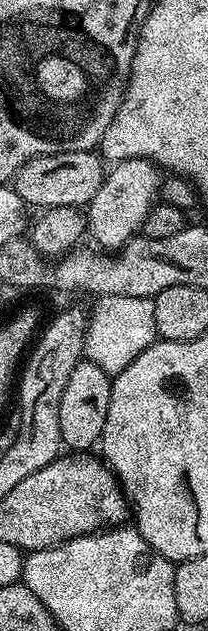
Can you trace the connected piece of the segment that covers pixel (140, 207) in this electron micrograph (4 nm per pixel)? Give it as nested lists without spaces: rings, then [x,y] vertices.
[[[121,160],[112,168],[115,169],[104,175],[97,194],[85,205],[90,239],[95,239],[94,243],[103,250],[123,248],[142,229],[145,214],[149,214],[161,181],[161,173],[155,169],[158,167],[150,160]]]

